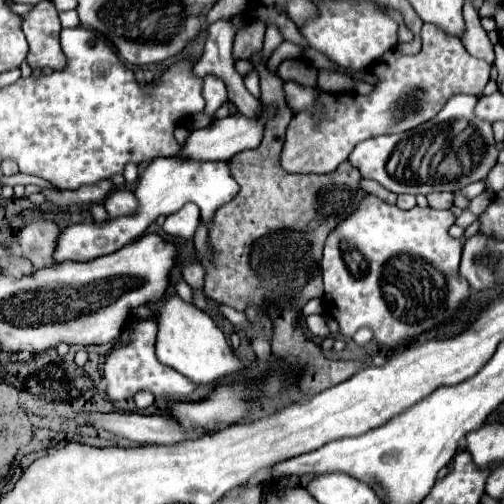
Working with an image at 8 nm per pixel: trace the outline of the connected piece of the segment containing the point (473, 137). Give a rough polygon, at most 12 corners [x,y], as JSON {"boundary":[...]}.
{"boundary":[[478,97],[366,139],[348,161],[394,193],[454,193],[498,149]]}

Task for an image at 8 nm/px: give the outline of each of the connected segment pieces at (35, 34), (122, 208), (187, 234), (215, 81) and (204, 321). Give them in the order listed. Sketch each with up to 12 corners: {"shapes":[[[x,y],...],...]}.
{"shapes":[[[52,1],[22,23],[32,69],[64,69],[60,19]],[[114,191],[104,207],[110,217],[132,215],[138,207],[134,193]],[[186,203],[168,215],[162,229],[176,239],[192,239],[200,221],[196,205]],[[214,75],[204,77],[206,115],[214,119],[227,100],[224,82]],[[178,295],[158,313],[158,359],[196,385],[244,371],[220,327]]]}

